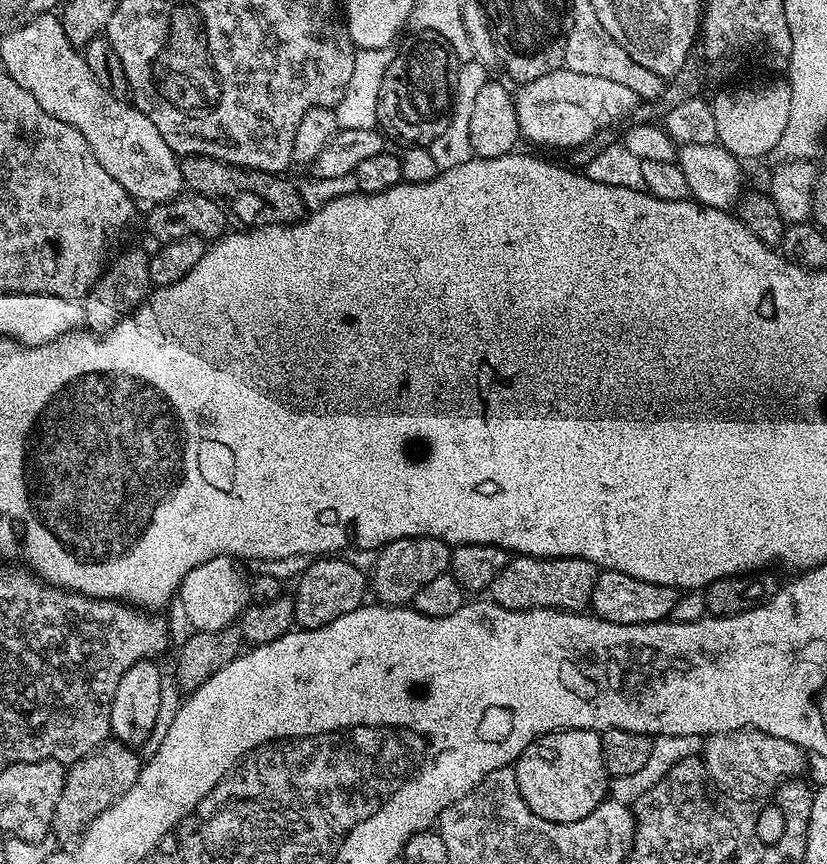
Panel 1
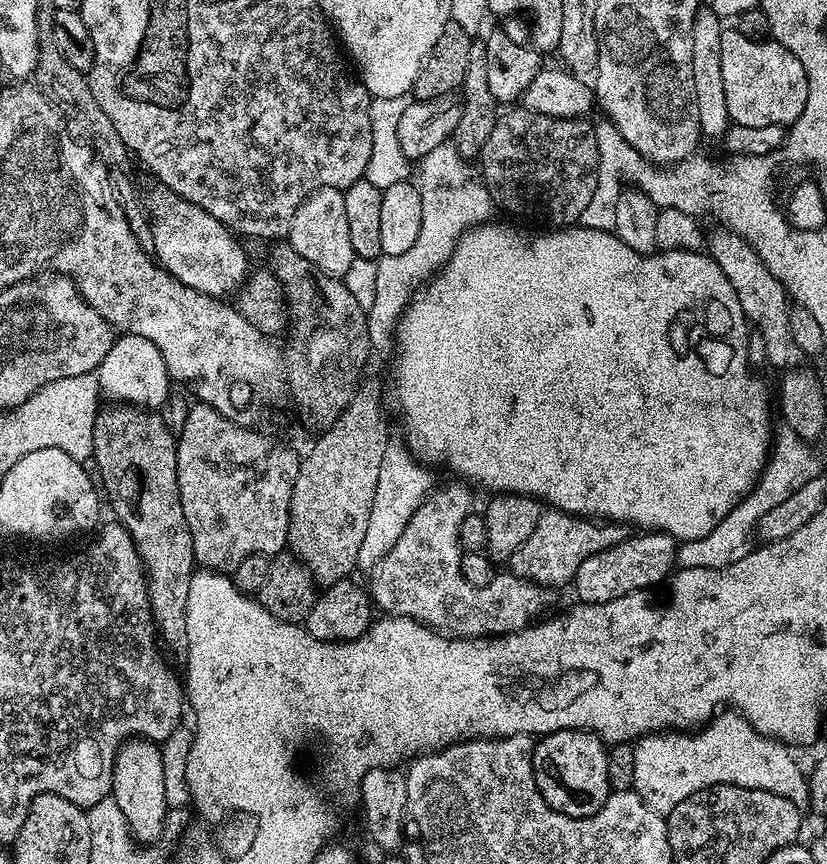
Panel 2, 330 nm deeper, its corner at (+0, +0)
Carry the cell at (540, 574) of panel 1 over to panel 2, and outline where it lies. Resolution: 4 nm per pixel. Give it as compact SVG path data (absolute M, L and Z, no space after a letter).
M544 510L538 518L538 526L534 526L534 534L514 550L510 572L547 590L560 588L563 584L571 585L578 574L578 566L582 566L586 558L602 554L602 550L610 550L610 546L618 546L618 542L627 540L629 535L629 525L617 524L615 520L597 520L559 510Z

